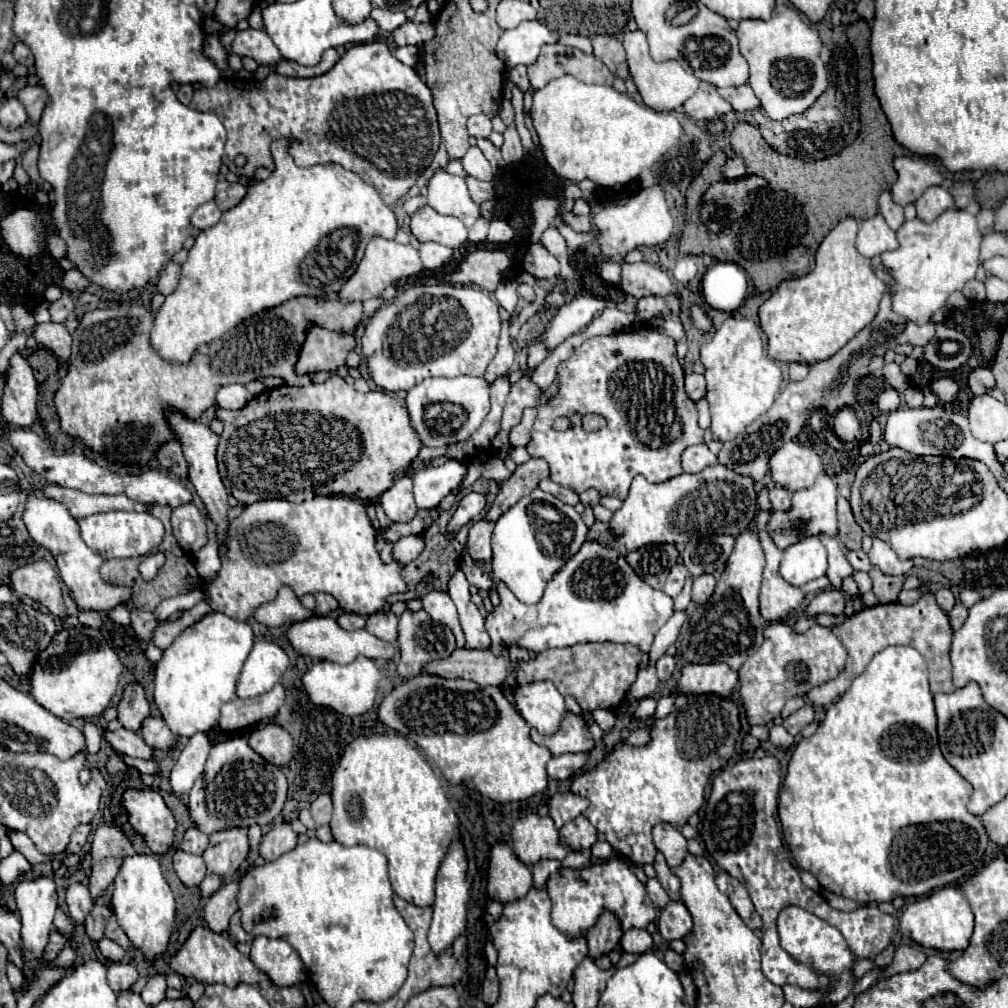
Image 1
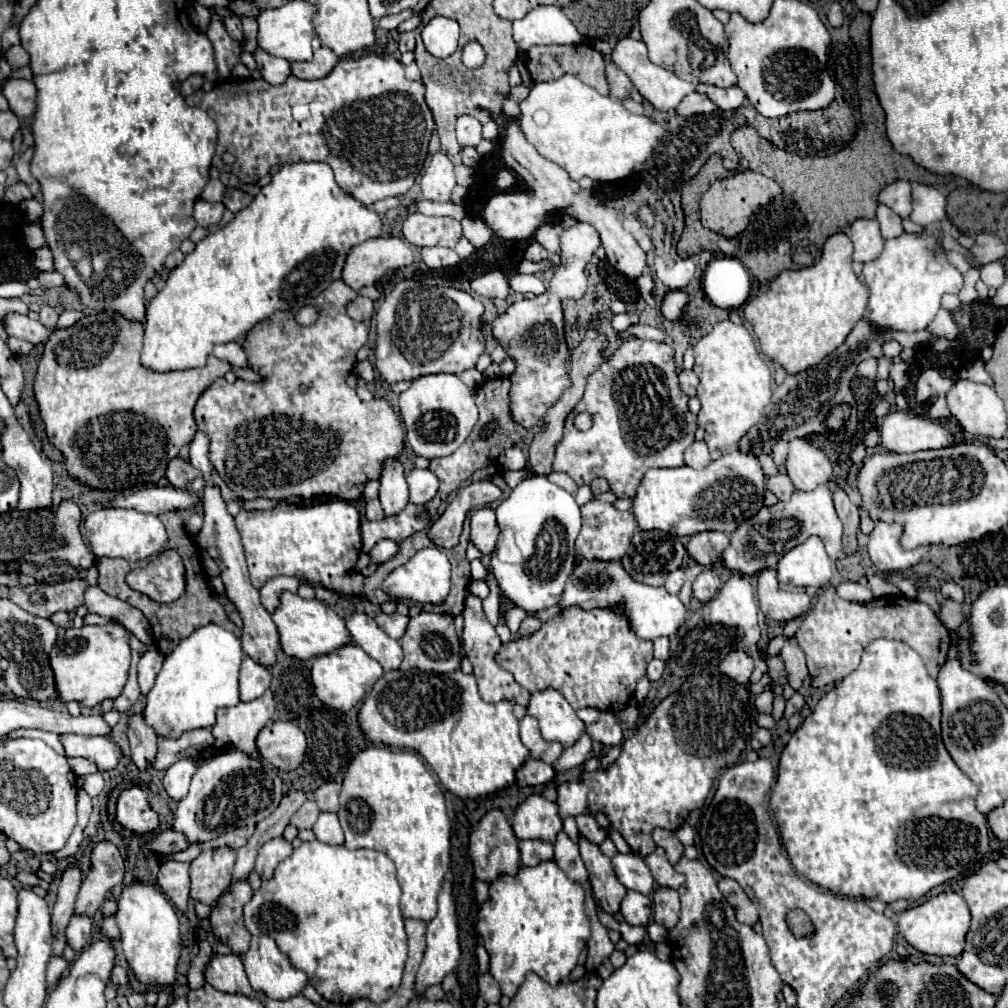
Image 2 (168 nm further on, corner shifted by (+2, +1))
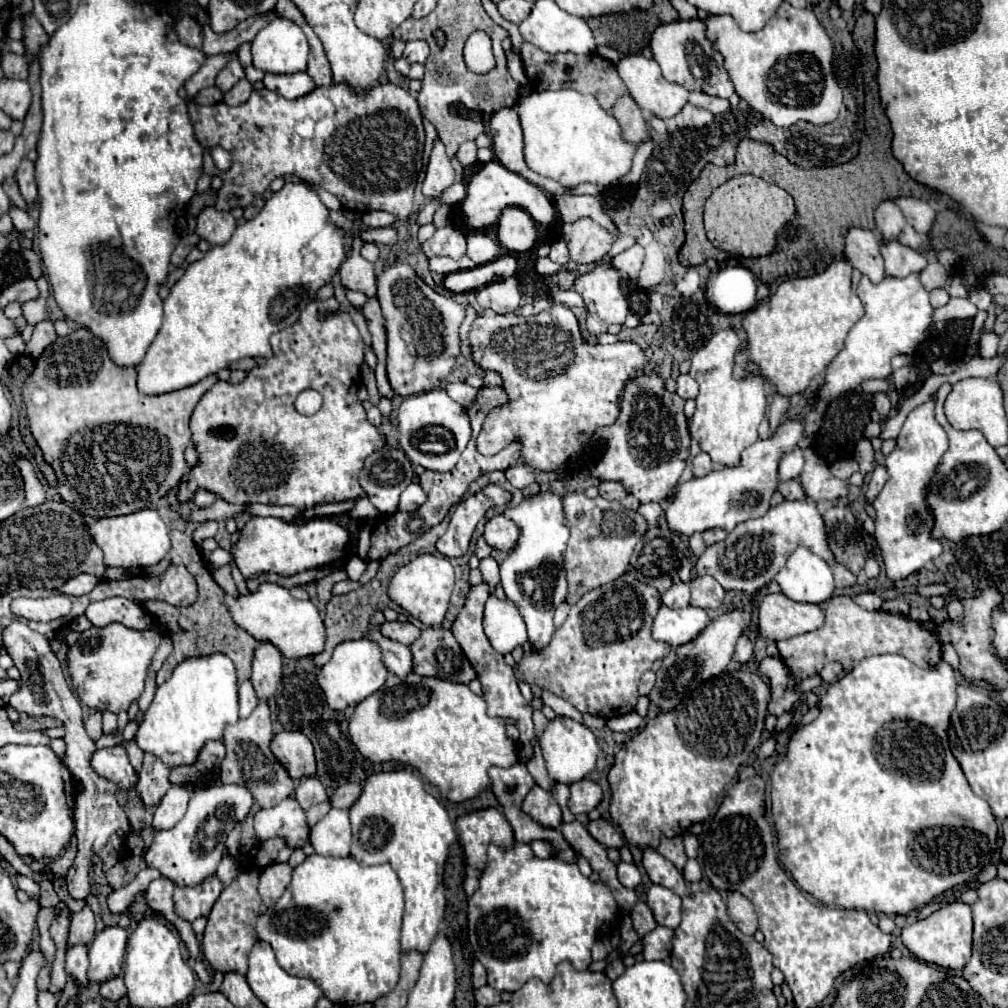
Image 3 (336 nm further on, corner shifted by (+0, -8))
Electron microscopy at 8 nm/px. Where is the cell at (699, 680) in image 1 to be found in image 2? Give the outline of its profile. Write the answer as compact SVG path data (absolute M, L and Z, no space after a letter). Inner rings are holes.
M735 650L721 662L721 672L729 678L735 678L741 684L749 684L753 672L753 658L747 652Z

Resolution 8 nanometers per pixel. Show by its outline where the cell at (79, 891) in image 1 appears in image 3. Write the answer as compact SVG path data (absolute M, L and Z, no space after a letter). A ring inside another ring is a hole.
M73 945L67 949L67 973L71 973L73 977L77 977L77 981L81 981L83 985L87 985L87 967L89 967L89 959L87 959L87 945Z

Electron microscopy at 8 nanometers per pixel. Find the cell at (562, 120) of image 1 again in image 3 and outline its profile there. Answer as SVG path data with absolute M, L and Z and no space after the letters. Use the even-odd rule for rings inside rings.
M573 89L535 91L519 99L517 115L525 137L525 161L529 169L543 177L561 181L567 187L581 183L609 187L631 171L639 145L625 141L617 119L593 95L583 95Z

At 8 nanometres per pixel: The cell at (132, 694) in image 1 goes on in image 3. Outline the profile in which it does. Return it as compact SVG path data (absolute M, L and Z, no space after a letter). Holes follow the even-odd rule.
M145 753L137 781L137 791L145 805L157 805L163 799L163 795L171 787L167 773L169 767L159 757L155 757L153 753Z

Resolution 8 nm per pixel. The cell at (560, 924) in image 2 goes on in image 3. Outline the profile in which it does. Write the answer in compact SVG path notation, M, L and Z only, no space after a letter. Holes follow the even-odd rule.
M517 843L513 849L505 851L497 845L489 845L487 867L481 873L481 885L469 899L469 943L475 957L487 969L487 983L497 991L515 993L531 977L541 977L553 981L555 969L561 961L571 961L575 971L585 971L591 963L591 945L593 941L613 927L613 917L617 917L617 905L611 891L599 881L591 883L581 875L577 865L569 865L551 859L533 857L527 843Z

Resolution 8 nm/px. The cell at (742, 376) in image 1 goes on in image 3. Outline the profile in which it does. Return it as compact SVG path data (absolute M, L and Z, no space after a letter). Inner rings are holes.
M733 329L719 331L709 339L705 347L701 347L691 357L691 371L689 371L689 375L695 377L695 381L699 383L699 395L695 399L697 411L689 421L691 437L699 441L701 451L709 453L715 463L727 467L737 465L741 451L757 441L757 429L767 409L767 397L765 397L767 381L753 363L747 365L747 371L751 375L741 379L733 377L735 355L743 349L745 343L735 335Z

